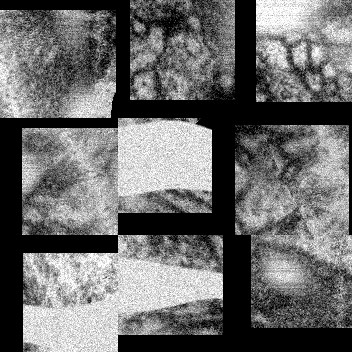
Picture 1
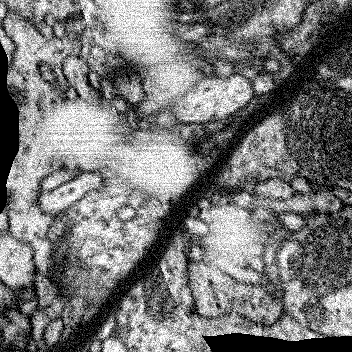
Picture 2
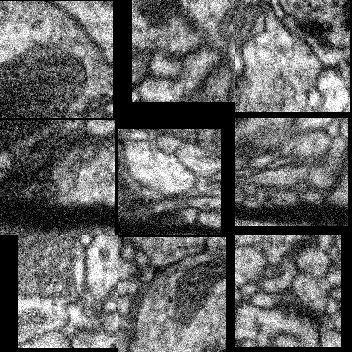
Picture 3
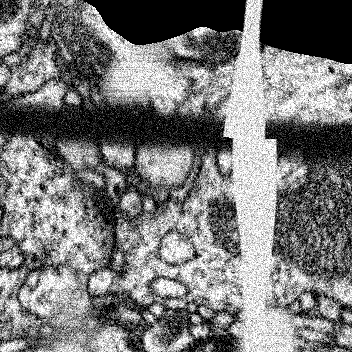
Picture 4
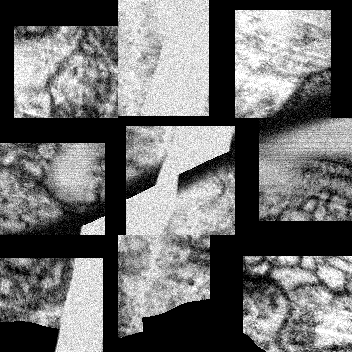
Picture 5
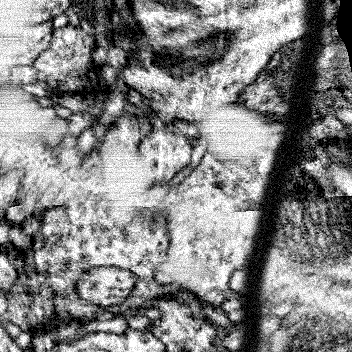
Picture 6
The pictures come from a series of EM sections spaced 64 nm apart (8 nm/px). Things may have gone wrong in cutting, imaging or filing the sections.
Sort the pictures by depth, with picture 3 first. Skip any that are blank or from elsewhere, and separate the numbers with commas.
3, 2, 1, 6, 4, 5

